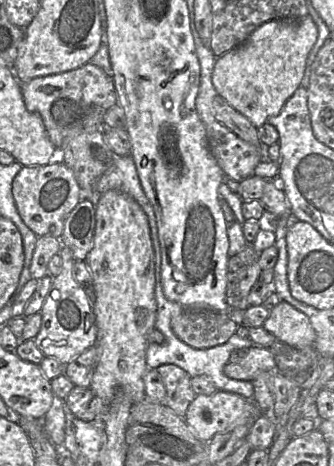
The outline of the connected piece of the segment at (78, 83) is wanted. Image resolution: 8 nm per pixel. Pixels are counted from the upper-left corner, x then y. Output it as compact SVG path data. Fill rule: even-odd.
M91 62L70 71L21 83L21 92L27 110L40 115L57 150L81 133L100 131L106 112L117 103L112 76Z

